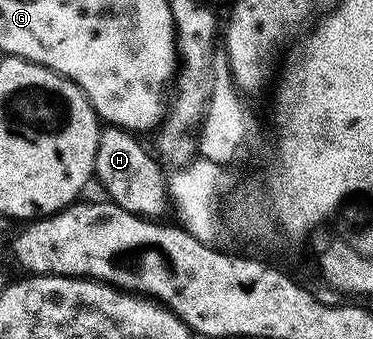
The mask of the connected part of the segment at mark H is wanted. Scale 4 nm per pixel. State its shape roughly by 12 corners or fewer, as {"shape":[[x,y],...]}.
{"shape":[[100,129],[94,181],[141,218],[169,210],[165,174],[129,130]]}

